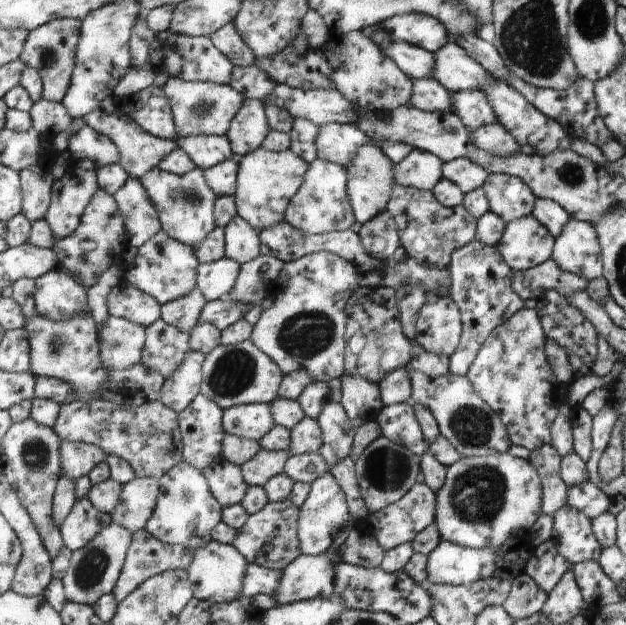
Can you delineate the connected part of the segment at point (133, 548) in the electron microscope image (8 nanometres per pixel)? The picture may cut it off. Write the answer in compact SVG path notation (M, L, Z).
M145 528L132 535L123 568L112 593L119 604L127 595L149 577L174 569L176 563L182 561L186 567L186 549L180 545L164 545Z

